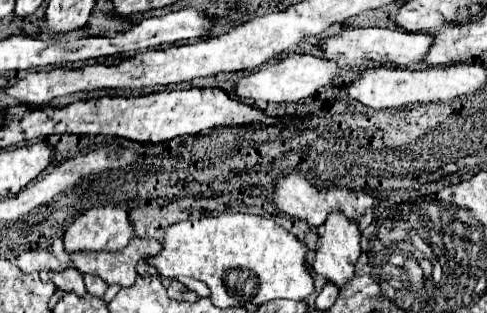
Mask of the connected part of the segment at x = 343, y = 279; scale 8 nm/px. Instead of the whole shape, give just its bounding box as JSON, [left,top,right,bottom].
[311,213,361,287]

